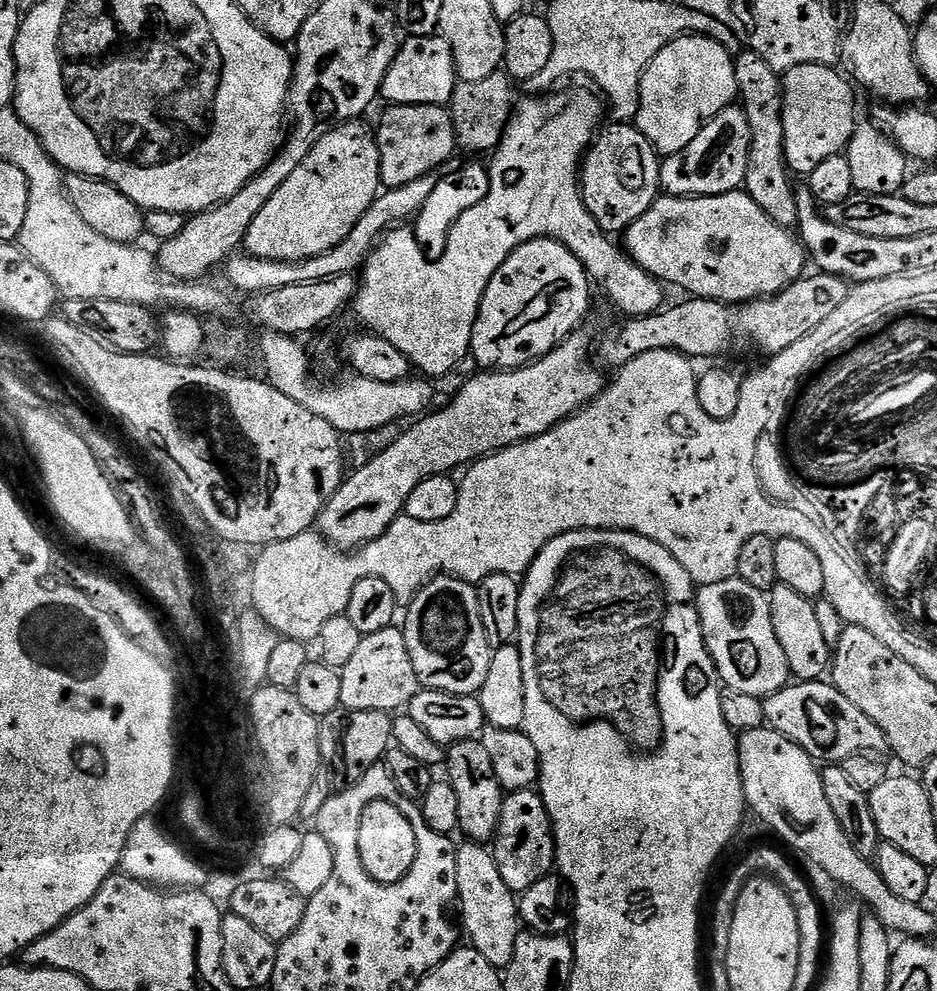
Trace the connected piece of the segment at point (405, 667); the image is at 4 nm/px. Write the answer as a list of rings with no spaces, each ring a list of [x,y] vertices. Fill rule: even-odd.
[[[396,626],[378,630],[378,634],[365,636],[354,658],[346,662],[340,677],[342,678],[340,707],[350,710],[382,710],[396,714],[407,709],[408,703],[422,688],[420,679],[414,674],[414,662],[410,662],[410,650],[406,650],[406,638],[403,631]]]

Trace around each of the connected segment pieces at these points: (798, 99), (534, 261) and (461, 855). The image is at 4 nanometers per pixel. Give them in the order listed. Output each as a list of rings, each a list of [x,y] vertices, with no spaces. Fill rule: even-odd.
[[[810,64],[798,65],[783,73],[784,149],[793,173],[811,174],[818,170],[826,158],[841,155],[856,132],[858,119],[853,85],[847,75],[839,76],[836,70],[826,64]]]
[[[531,240],[518,246],[518,250],[502,262],[498,274],[490,278],[490,286],[486,286],[472,331],[471,359],[476,359],[484,370],[524,368],[541,360],[581,327],[580,323],[587,318],[588,307],[592,304],[592,292],[594,288],[582,262],[578,262],[578,258],[557,240]]]
[[[464,842],[457,847],[458,854],[458,920],[468,931],[467,943],[490,966],[498,970],[507,969],[514,958],[514,946],[522,931],[520,906],[517,893],[502,882],[502,873],[498,871],[498,862],[491,847],[480,842]],[[460,908],[460,916],[459,916]]]

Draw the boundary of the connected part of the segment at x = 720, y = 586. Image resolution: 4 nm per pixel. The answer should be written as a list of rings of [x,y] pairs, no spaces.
[[[745,580],[705,584],[696,593],[696,609],[708,652],[725,688],[766,697],[790,683],[790,673],[782,642],[774,630],[771,599]]]

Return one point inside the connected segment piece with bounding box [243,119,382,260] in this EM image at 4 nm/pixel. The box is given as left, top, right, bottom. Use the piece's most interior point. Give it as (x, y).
(320, 203)

